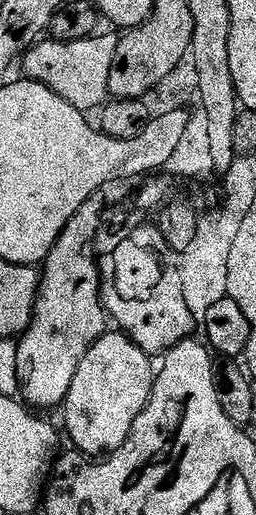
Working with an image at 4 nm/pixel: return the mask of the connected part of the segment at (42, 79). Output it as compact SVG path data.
M98 33L92 39L80 39L74 43L60 43L58 39L49 37L38 41L25 52L23 64L30 80L47 85L63 101L82 113L100 108L109 95L109 74L115 57L118 36Z

